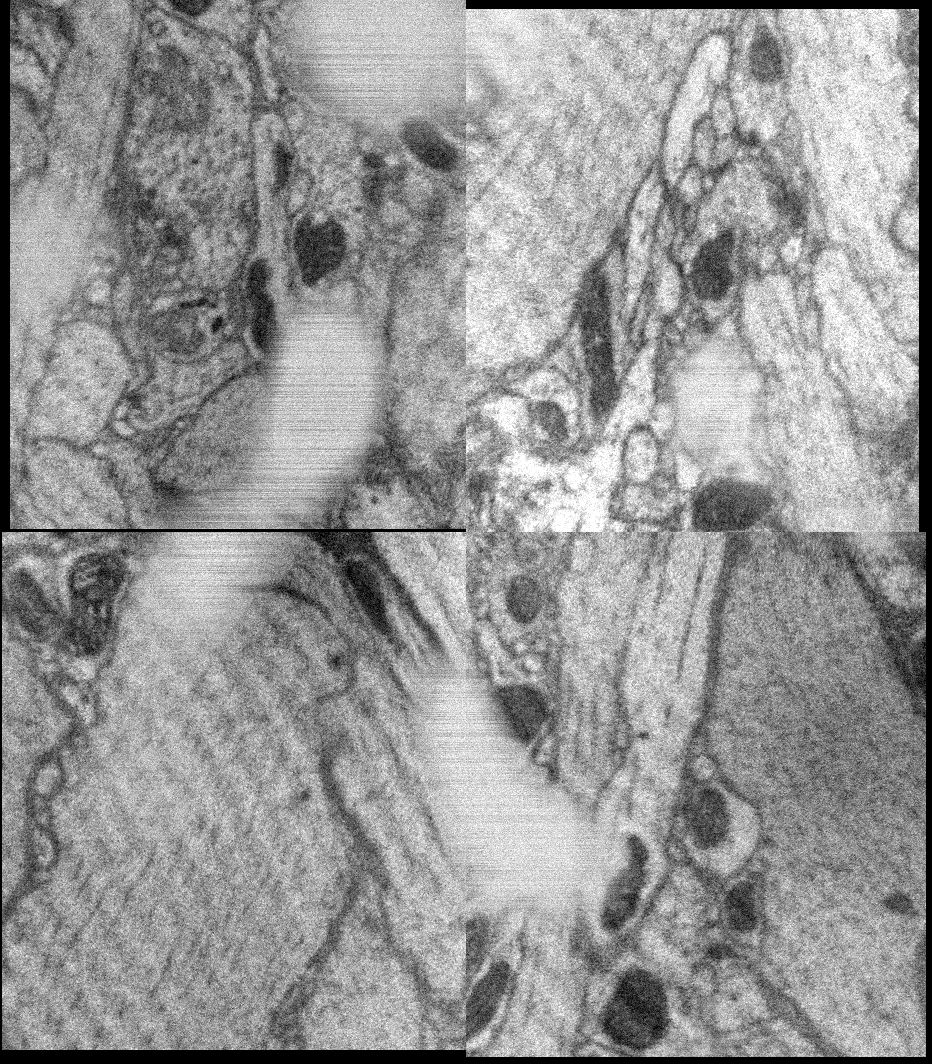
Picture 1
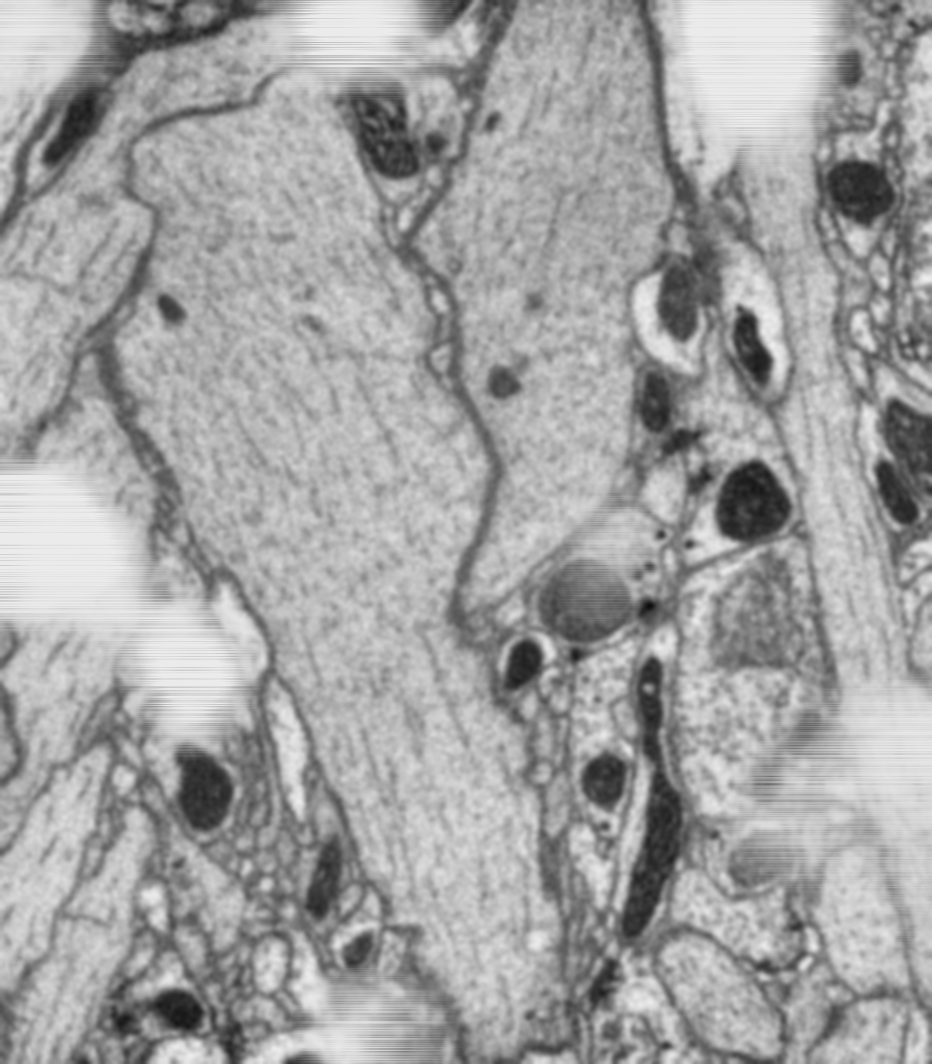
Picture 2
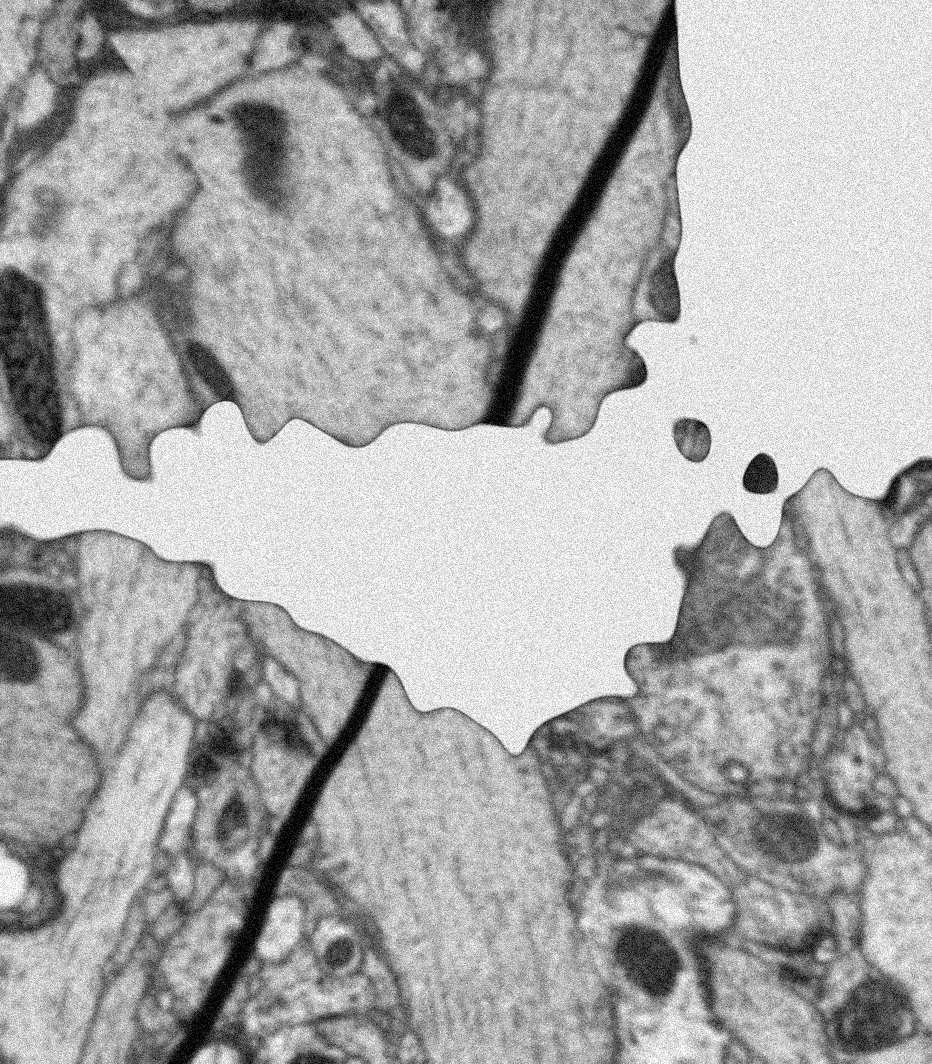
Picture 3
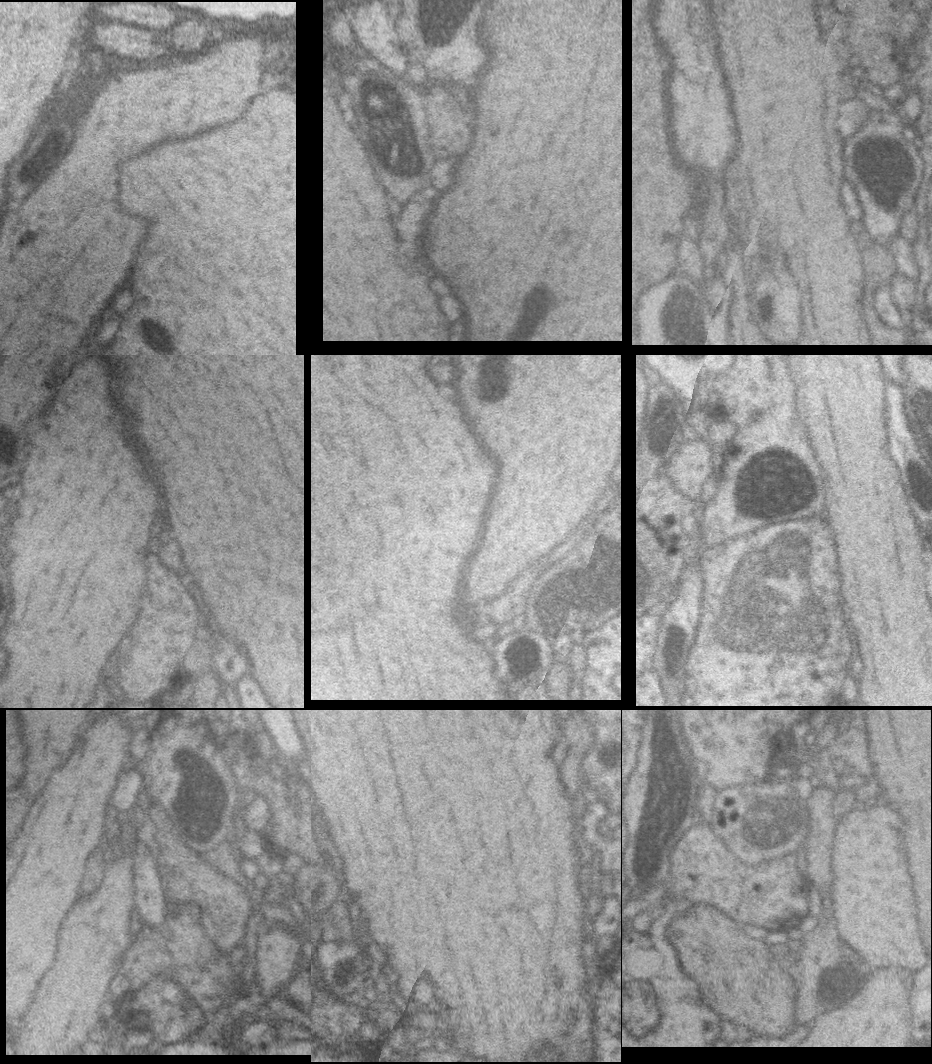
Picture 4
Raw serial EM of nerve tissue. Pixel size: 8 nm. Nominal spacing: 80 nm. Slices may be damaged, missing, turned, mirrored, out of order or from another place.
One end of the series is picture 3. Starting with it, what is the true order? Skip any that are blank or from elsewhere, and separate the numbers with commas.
3, 4, 2, 1

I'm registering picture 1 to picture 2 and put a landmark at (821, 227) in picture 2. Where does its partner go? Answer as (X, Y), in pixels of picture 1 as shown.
(545, 755)

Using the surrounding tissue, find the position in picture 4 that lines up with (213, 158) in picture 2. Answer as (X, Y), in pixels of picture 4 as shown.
(190, 177)

